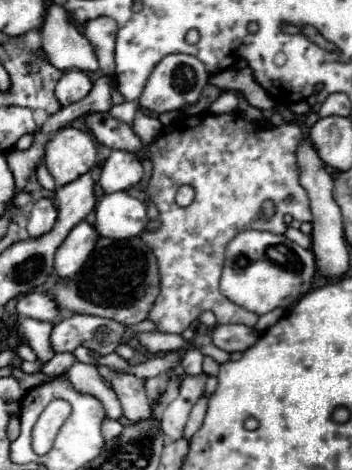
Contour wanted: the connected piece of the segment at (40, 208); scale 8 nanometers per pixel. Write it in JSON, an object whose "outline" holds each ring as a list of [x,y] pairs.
{"outline":[[[39,199],[33,205],[29,223],[27,223],[27,231],[33,239],[39,239],[41,235],[45,235],[47,231],[51,231],[51,227],[55,225],[57,213],[55,213],[55,205],[51,199]]]}

